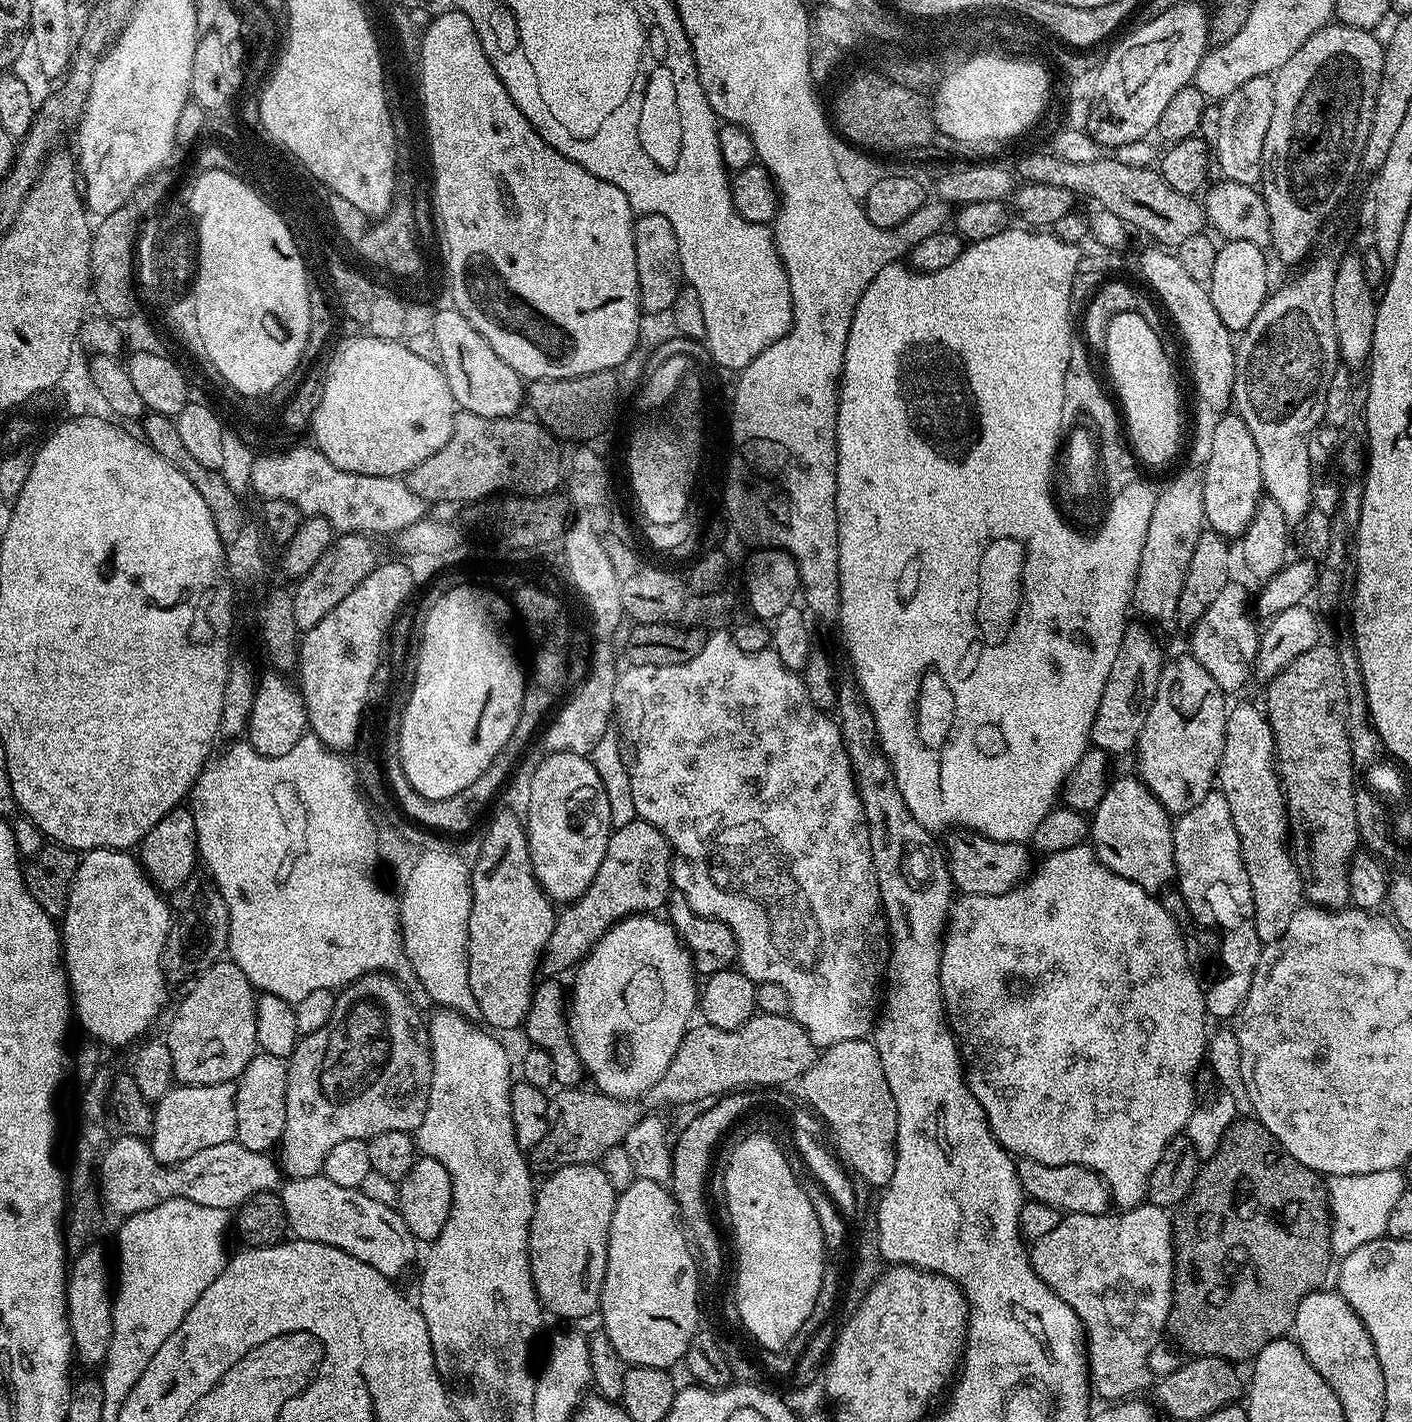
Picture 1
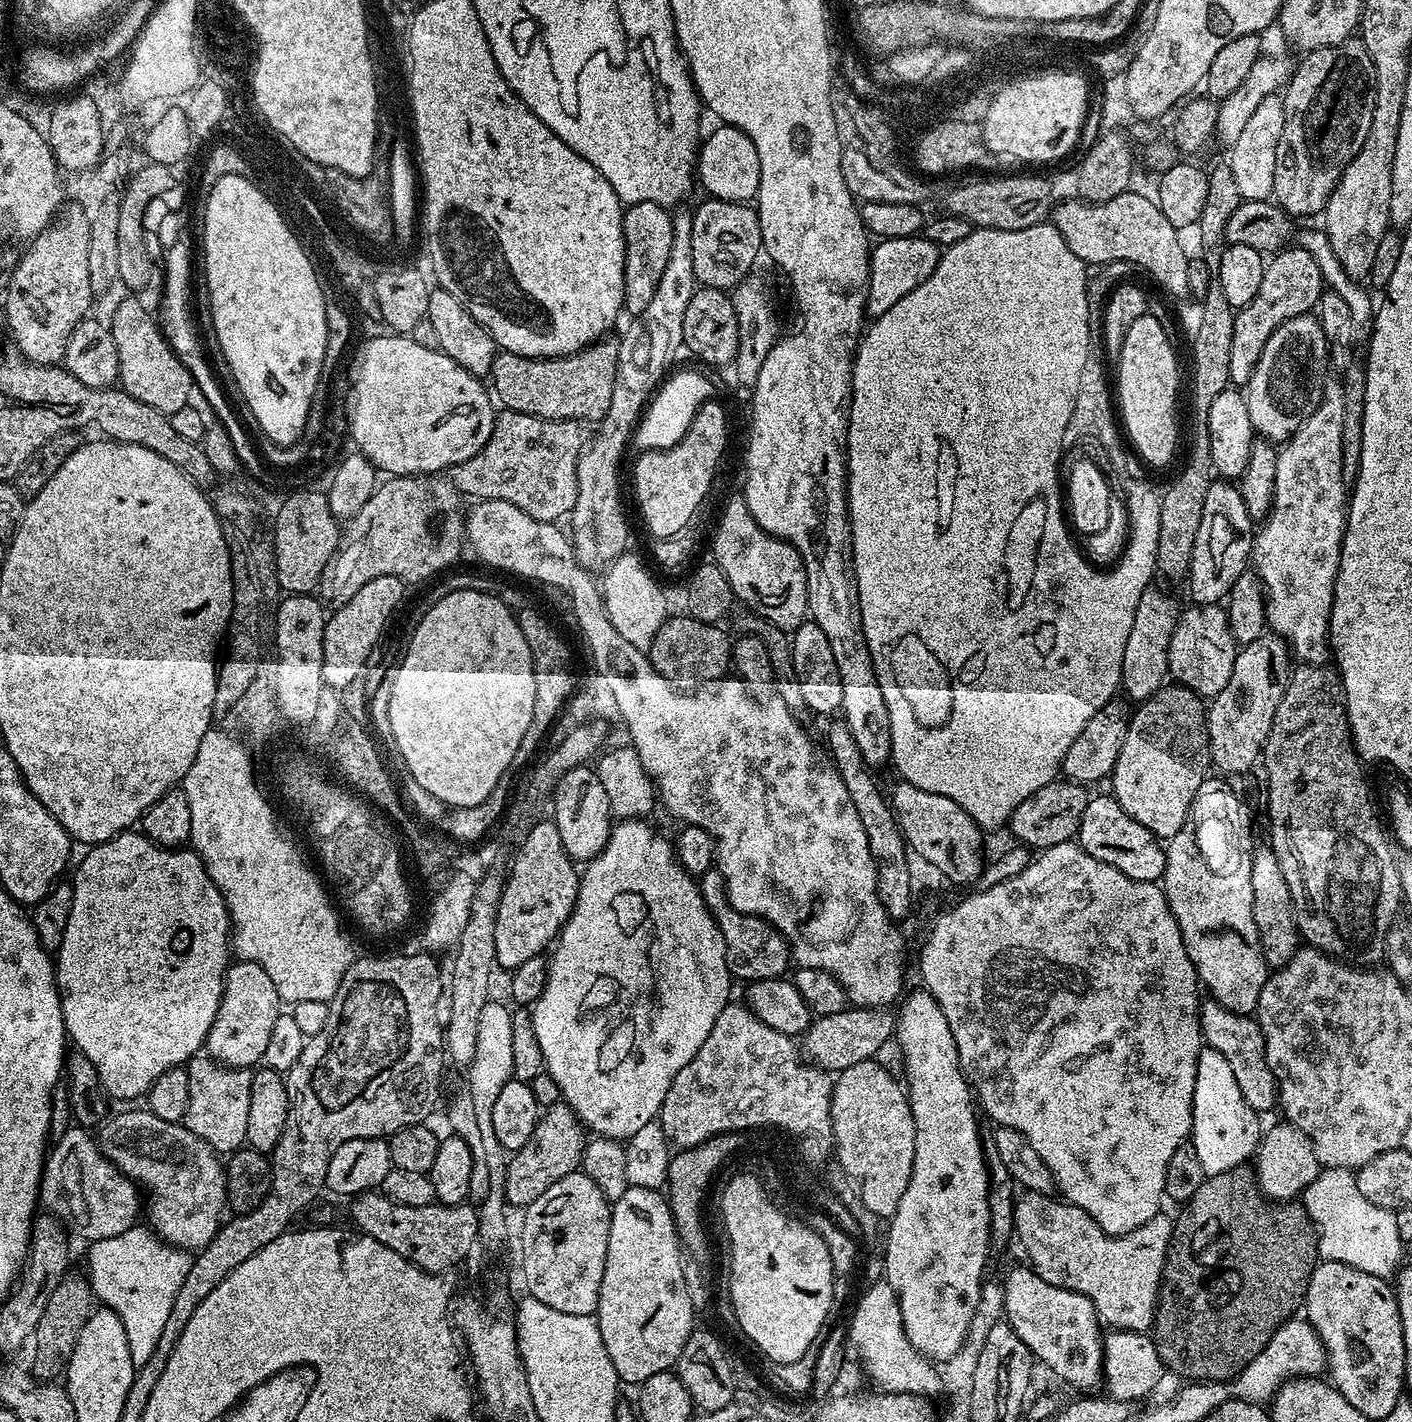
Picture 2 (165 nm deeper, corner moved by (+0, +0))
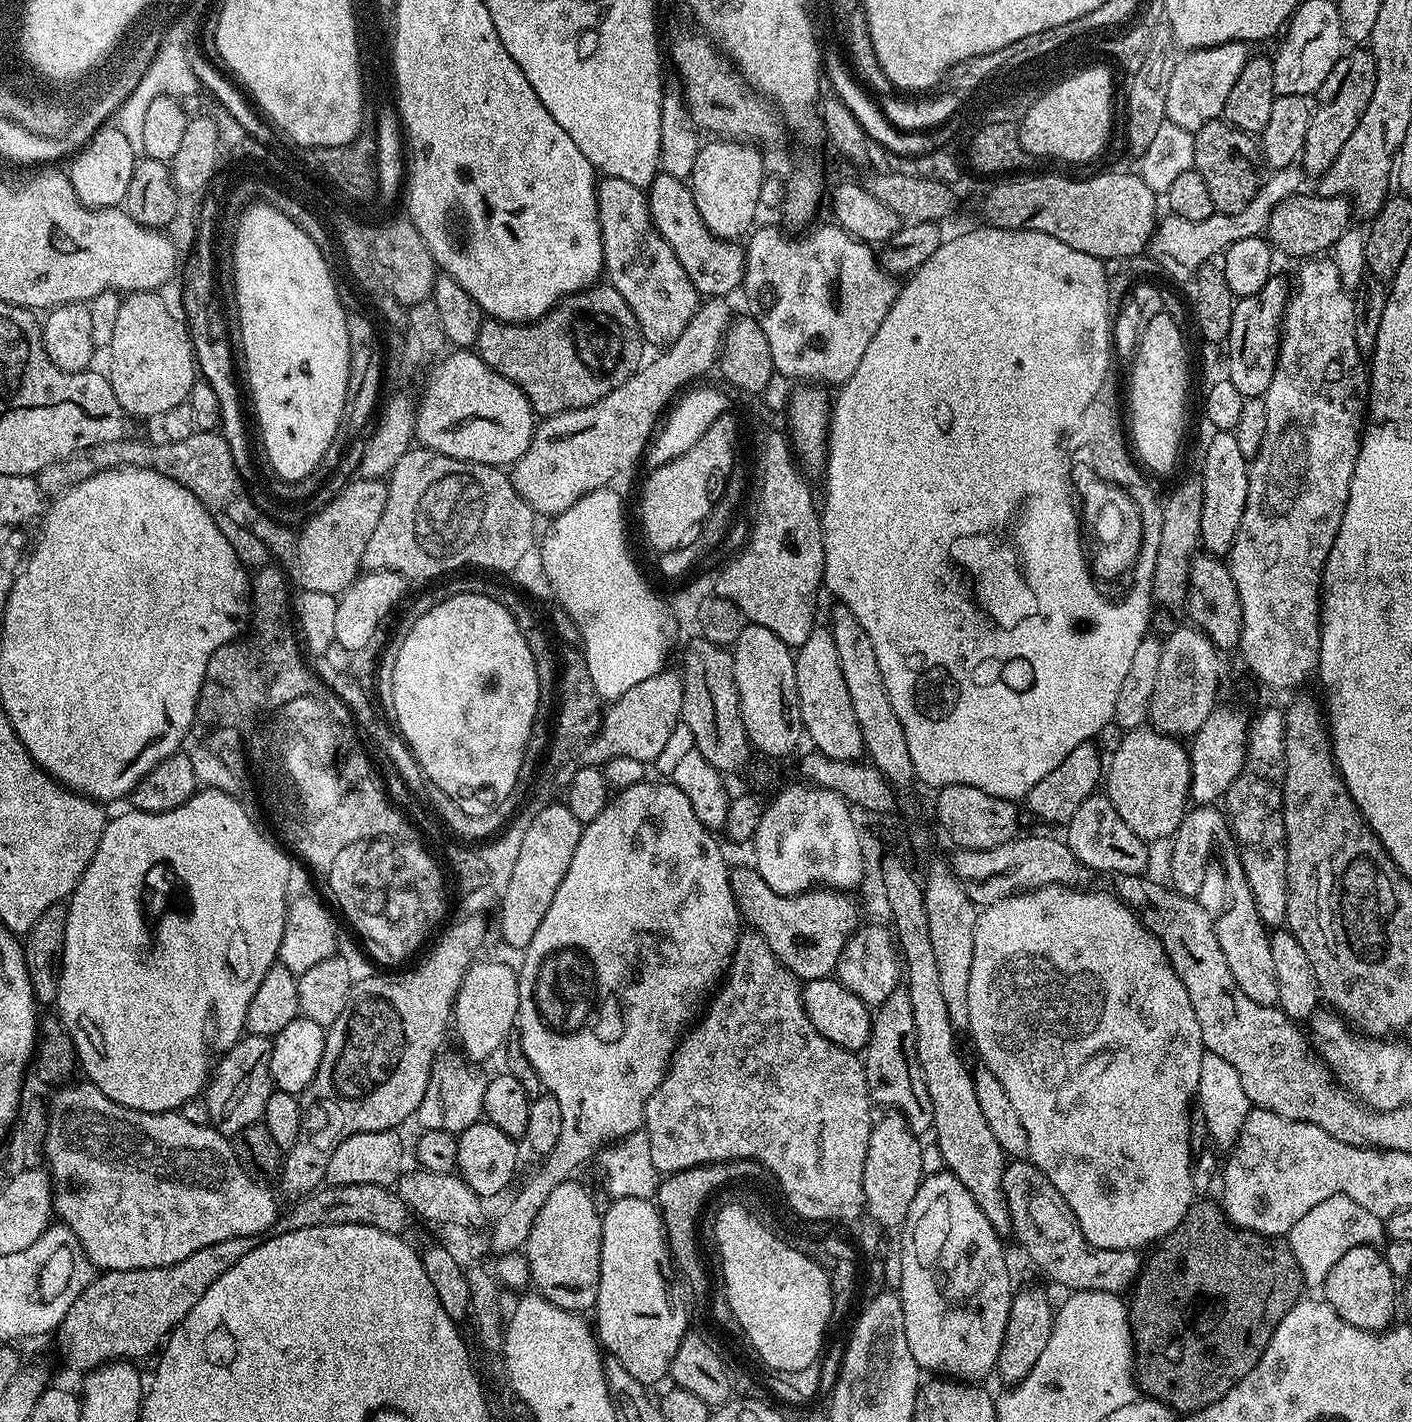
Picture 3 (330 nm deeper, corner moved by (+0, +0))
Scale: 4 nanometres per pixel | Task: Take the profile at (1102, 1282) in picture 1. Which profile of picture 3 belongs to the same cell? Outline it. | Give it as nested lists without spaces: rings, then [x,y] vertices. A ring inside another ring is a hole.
[[[1016,1158],[1004,1166],[1004,1197],[1010,1206],[1012,1236],[1024,1247],[1024,1252],[1056,1284],[1065,1284],[1066,1289],[1075,1291],[1098,1290],[1124,1294],[1136,1283],[1142,1267],[1142,1256],[1136,1250],[1102,1250],[1088,1244],[1062,1194],[1054,1190],[1054,1182],[1038,1170],[1028,1158]]]

